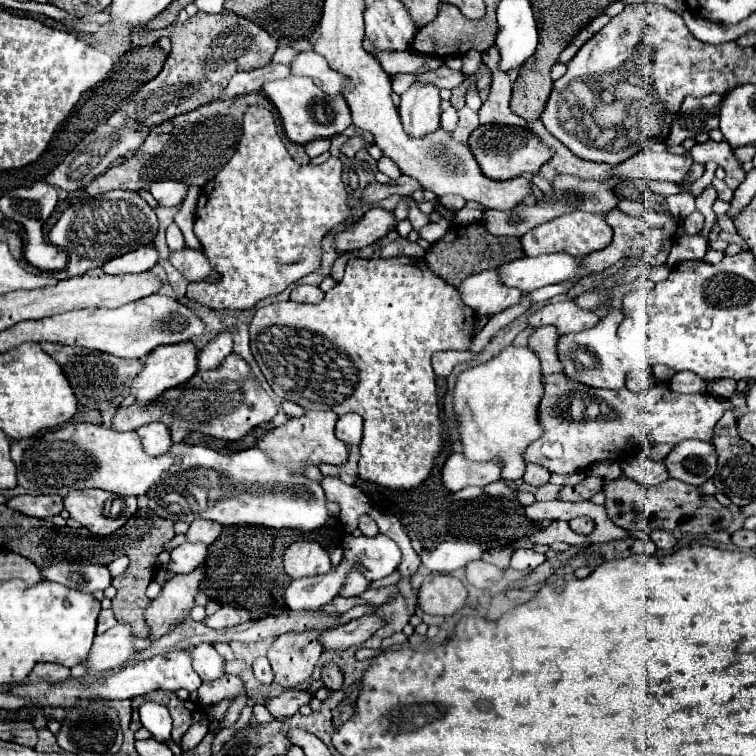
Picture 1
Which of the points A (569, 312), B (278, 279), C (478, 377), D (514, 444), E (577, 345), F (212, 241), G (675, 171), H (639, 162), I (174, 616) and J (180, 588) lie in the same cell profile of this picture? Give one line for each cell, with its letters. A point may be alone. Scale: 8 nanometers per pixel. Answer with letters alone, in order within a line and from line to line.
A
B F
C D
E
G H
I J

